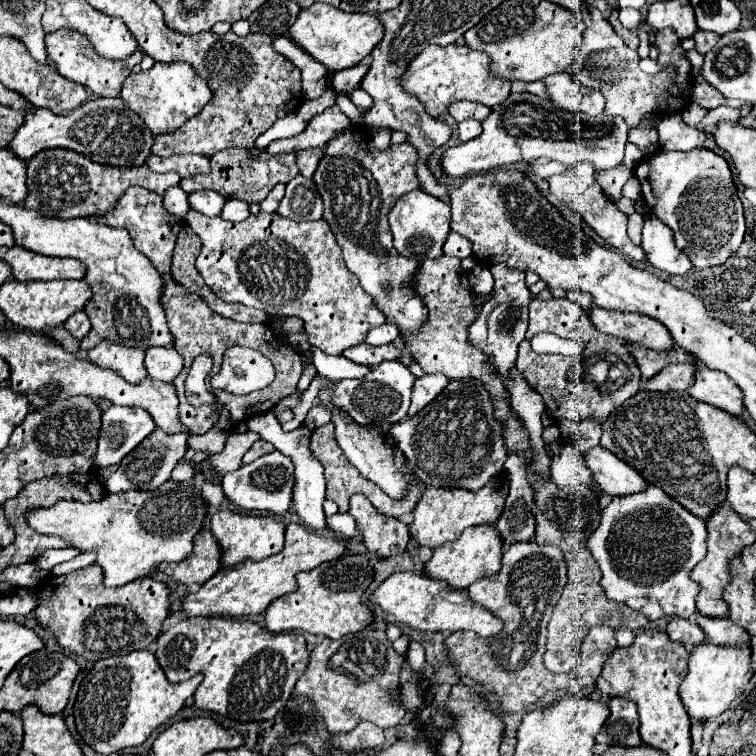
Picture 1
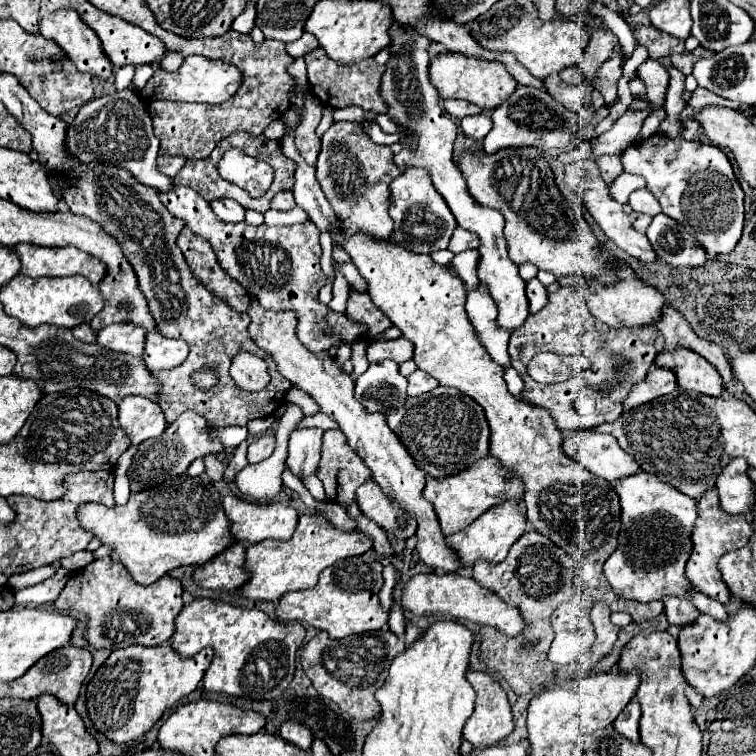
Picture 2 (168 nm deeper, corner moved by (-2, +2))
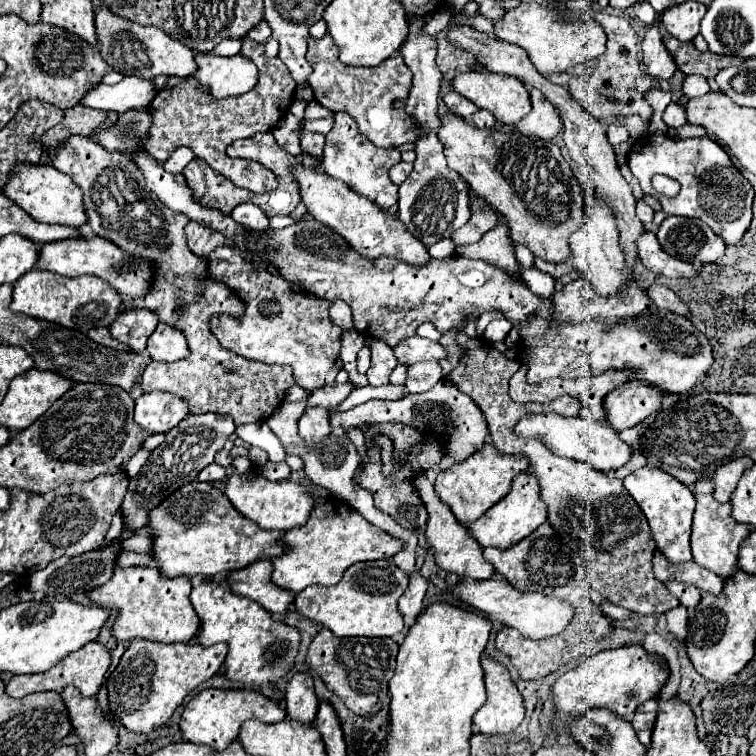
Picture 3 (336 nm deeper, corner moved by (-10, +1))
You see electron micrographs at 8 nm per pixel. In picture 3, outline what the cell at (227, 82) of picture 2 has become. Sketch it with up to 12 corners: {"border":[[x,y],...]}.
{"border":[[195,55],[193,79],[213,99],[257,85],[257,67],[243,55]]}

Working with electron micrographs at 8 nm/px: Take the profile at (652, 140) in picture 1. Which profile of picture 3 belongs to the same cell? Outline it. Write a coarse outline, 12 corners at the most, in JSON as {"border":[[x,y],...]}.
{"border":[[659,25],[641,43],[643,63],[659,81],[677,67],[661,43]]}

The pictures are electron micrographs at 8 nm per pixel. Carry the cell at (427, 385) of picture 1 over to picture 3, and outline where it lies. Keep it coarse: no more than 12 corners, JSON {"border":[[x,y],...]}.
{"border":[[435,361],[409,365],[409,393],[433,389],[441,379]]}

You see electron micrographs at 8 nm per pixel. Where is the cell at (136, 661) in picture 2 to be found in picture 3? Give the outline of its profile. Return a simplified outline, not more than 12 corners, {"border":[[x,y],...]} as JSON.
{"border":[[131,641],[109,711],[151,733],[211,679],[227,645]]}

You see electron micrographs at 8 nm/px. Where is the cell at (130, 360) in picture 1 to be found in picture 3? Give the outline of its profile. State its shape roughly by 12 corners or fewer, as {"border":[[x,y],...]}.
{"border":[[135,307],[111,323],[109,331],[131,351],[143,353],[159,319]]}

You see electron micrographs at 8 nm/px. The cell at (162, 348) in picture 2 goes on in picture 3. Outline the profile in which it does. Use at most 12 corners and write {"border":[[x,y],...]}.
{"border":[[159,323],[147,341],[153,361],[189,357],[181,331]]}

